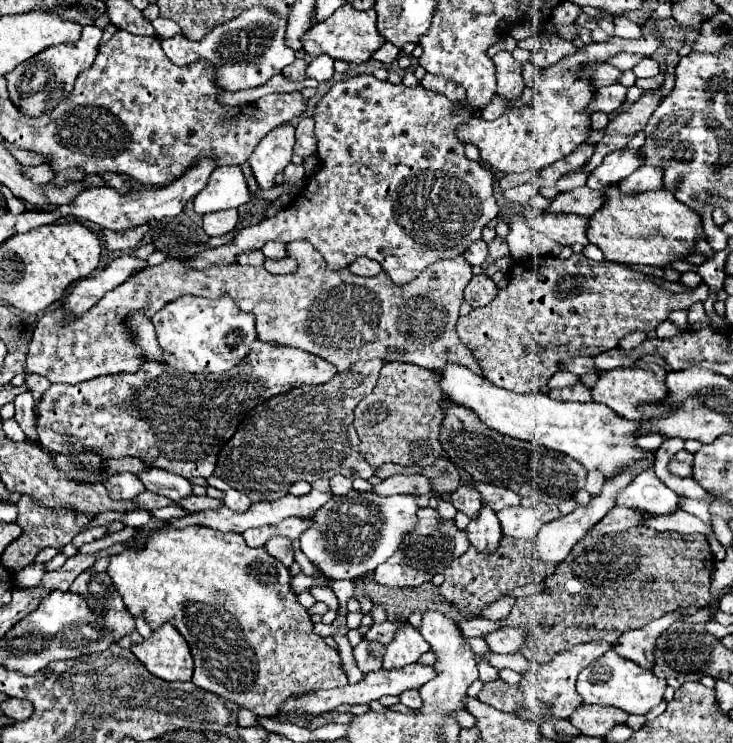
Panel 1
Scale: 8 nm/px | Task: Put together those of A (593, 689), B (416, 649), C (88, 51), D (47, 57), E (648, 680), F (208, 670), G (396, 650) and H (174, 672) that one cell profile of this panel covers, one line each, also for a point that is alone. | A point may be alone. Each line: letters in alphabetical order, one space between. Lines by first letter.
A E
B G
C D
F
H

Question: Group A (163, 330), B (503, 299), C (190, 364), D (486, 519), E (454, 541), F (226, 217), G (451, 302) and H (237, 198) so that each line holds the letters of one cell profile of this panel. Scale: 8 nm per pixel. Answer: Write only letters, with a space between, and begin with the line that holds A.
A C
B
D
E
F
G
H

